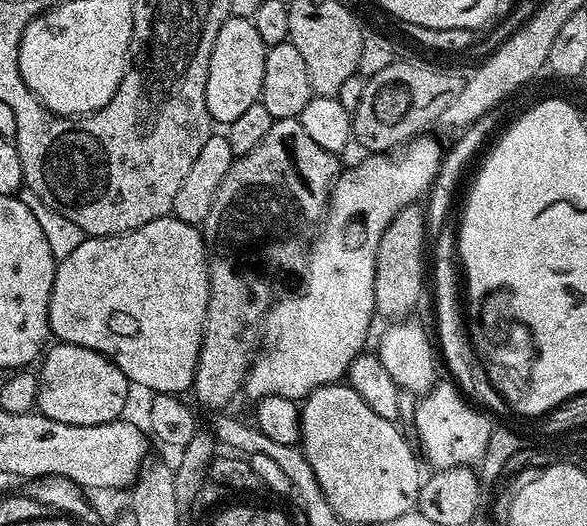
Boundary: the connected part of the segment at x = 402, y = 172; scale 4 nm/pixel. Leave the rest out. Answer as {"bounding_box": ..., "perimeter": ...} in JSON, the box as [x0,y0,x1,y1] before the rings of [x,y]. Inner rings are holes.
{"bounding_box":[241,133,445,401],"perimeter":[[[422,133],[407,140],[402,151],[403,155],[364,154],[360,163],[352,167],[344,166],[336,175],[327,196],[325,218],[318,228],[319,236],[316,239],[314,236],[309,243],[309,254],[305,259],[307,280],[303,288],[288,299],[276,298],[261,320],[263,332],[259,335],[259,343],[257,335],[258,350],[254,352],[241,380],[242,390],[247,390],[251,401],[270,395],[302,401],[318,387],[339,383],[346,376],[353,357],[366,348],[363,346],[367,343],[367,330],[371,327],[371,318],[375,319],[377,315],[374,303],[374,263],[378,242],[399,210],[422,200],[428,194],[445,154],[444,148],[439,148],[438,141],[431,133]]]}

